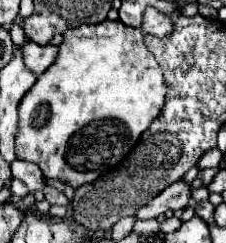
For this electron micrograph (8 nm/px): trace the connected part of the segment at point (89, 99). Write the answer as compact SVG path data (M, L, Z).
M102 21L98 25L80 25L64 33L58 57L34 87L20 101L20 123L16 135L16 157L36 163L44 177L70 183L78 189L96 177L114 169L136 145L140 135L160 115L166 101L166 81L154 55L144 45L140 29L126 27L120 21Z

